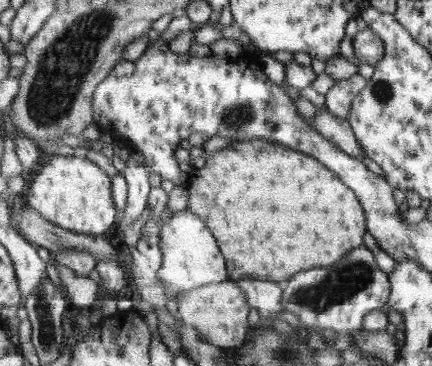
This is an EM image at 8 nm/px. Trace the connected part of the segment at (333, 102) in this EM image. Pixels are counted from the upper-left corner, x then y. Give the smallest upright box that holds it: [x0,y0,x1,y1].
[325,73,369,119]

